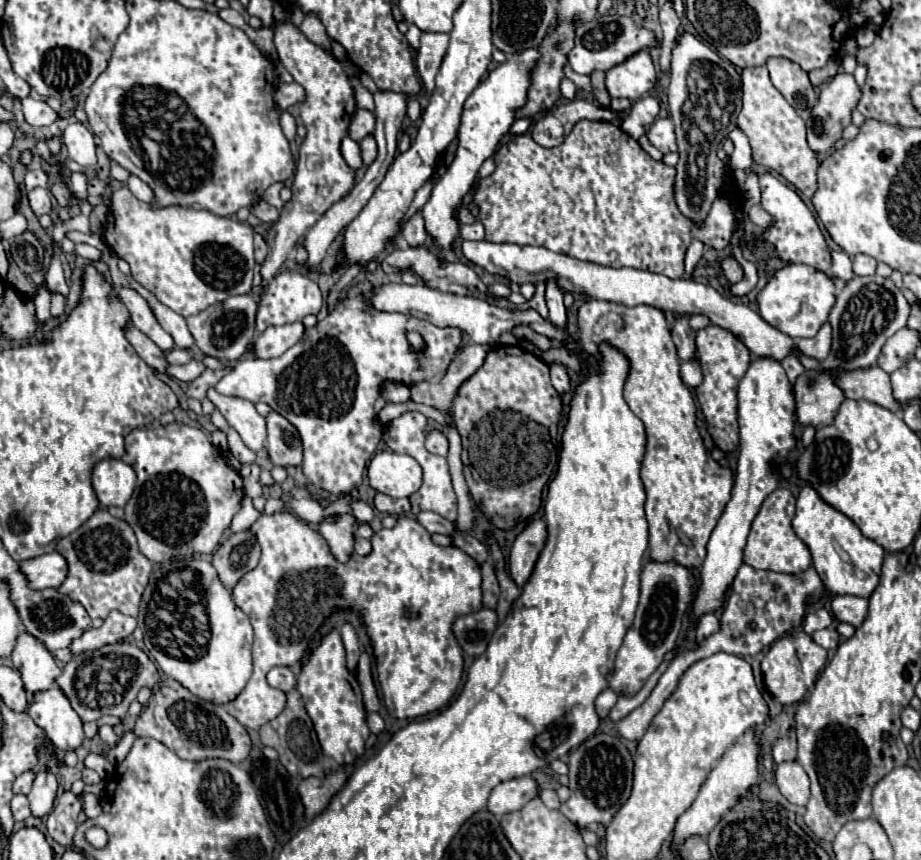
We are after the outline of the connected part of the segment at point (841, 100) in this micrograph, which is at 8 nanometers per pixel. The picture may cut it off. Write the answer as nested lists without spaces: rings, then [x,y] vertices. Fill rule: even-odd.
[[[839,71],[833,79],[823,83],[819,101],[813,107],[813,115],[807,119],[807,143],[815,153],[829,151],[841,139],[843,129],[851,123],[851,111],[857,107],[859,99],[861,99],[861,89],[851,73]]]

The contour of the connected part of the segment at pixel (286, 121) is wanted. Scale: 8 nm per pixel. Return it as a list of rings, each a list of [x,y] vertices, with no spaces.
[[[283,111],[283,113],[281,113],[281,129],[283,129],[283,133],[285,133],[285,137],[287,137],[289,141],[293,141],[293,139],[296,138],[297,124],[289,111]]]

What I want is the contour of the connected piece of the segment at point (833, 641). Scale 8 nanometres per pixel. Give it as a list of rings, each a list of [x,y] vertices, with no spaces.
[[[827,627],[827,629],[821,629],[821,631],[811,633],[811,639],[829,651],[829,649],[837,649],[841,637],[839,637],[839,633],[835,629],[829,629]]]

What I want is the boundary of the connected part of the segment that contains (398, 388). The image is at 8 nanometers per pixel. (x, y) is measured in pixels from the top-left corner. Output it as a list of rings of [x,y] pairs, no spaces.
[[[389,383],[383,389],[383,397],[391,403],[403,403],[409,401],[409,387],[401,385],[401,383]]]

